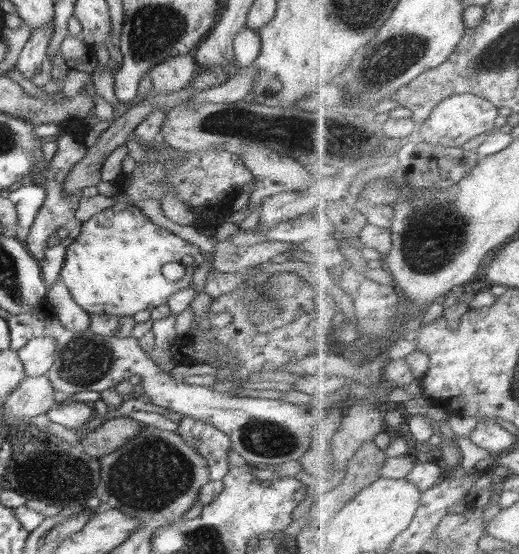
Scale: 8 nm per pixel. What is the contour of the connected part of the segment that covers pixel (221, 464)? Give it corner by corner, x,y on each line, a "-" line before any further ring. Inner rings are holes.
183,416
176,433
208,461
210,480
222,480
228,472
228,450
232,446
230,437
220,429
190,416

